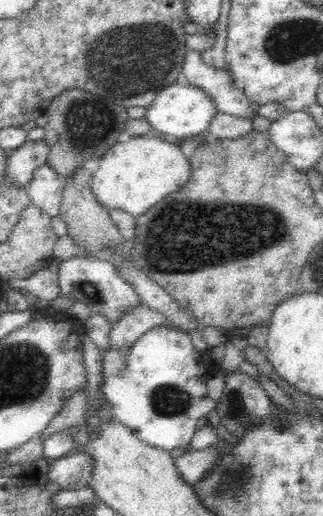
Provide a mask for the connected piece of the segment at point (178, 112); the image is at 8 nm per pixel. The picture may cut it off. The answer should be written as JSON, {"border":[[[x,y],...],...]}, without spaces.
{"border":[[[181,81],[161,89],[153,103],[146,107],[144,118],[153,130],[163,134],[166,139],[179,140],[182,137],[191,137],[207,130],[209,121],[216,113],[217,108],[213,104],[213,98],[201,91],[199,87],[193,87]]]}

